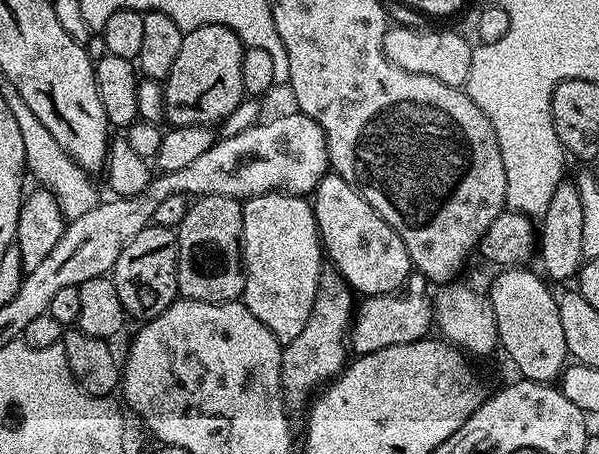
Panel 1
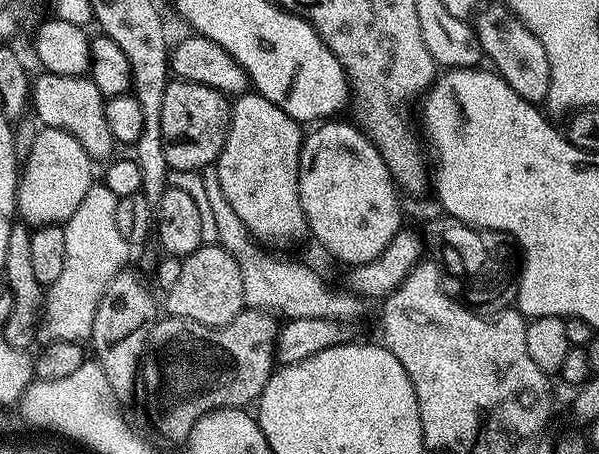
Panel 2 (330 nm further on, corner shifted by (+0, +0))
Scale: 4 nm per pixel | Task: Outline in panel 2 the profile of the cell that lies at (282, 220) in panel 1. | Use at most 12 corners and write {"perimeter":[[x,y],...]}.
{"perimeter":[[255,90],[231,101],[215,166],[264,246],[306,236],[301,125]]}

